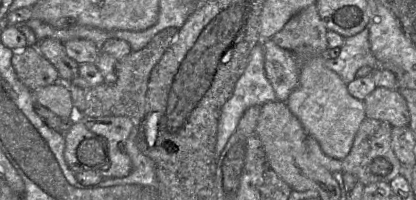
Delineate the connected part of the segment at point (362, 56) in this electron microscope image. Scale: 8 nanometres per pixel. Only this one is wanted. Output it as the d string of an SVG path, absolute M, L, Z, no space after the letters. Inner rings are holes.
M368 27L354 36L345 38L339 56L334 59L326 58L326 66L337 73L347 85L357 77L357 71L361 67L381 68L371 50Z

